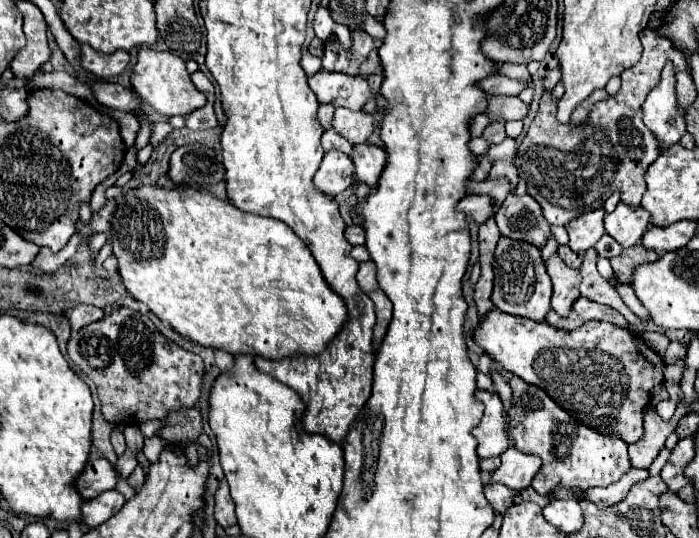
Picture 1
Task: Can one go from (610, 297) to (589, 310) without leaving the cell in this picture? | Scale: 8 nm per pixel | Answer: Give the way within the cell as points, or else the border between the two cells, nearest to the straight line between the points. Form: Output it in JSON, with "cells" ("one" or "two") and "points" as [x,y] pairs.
{"cells":"two","points":[[581,297],[588,298],[599,304],[606,304],[618,310],[629,321],[629,324],[632,325],[632,329],[642,335]]}

